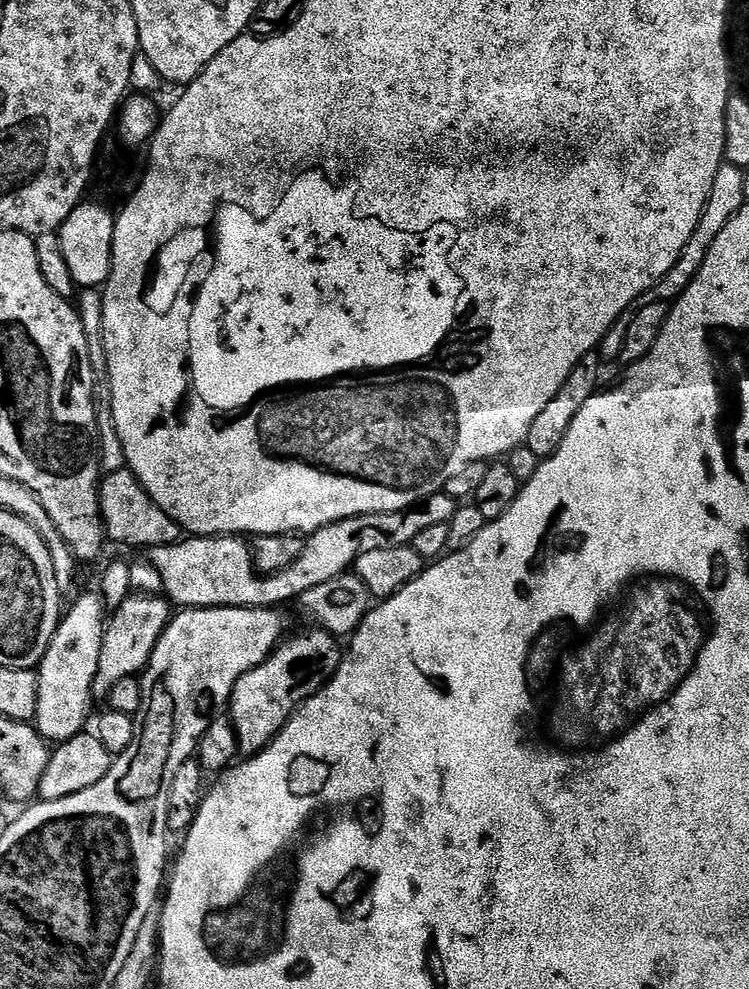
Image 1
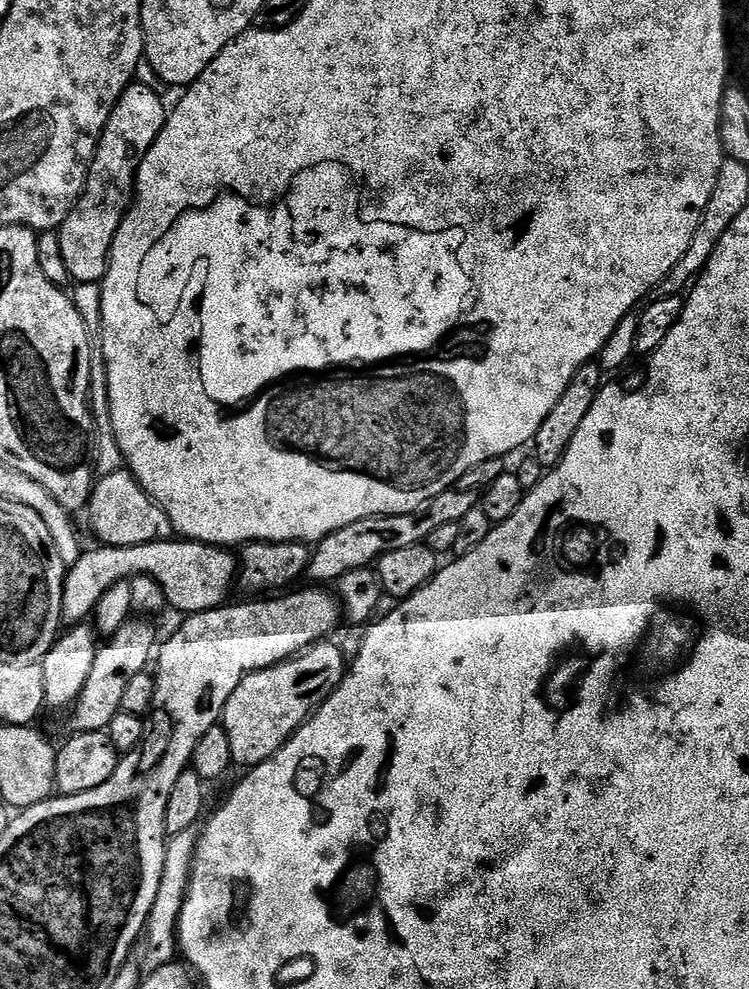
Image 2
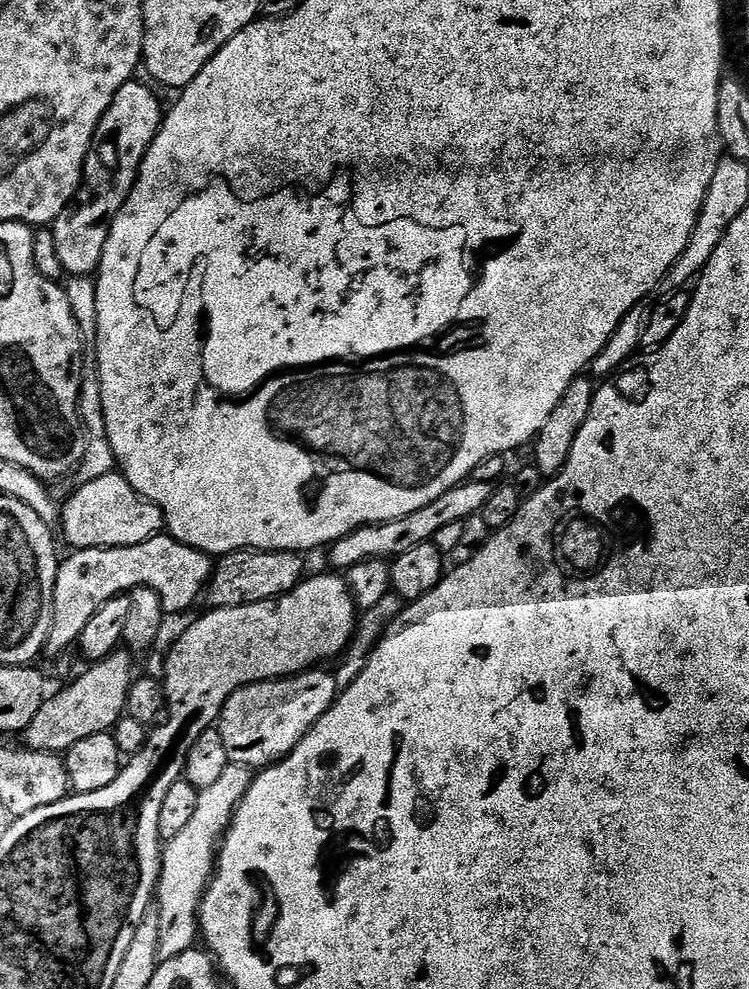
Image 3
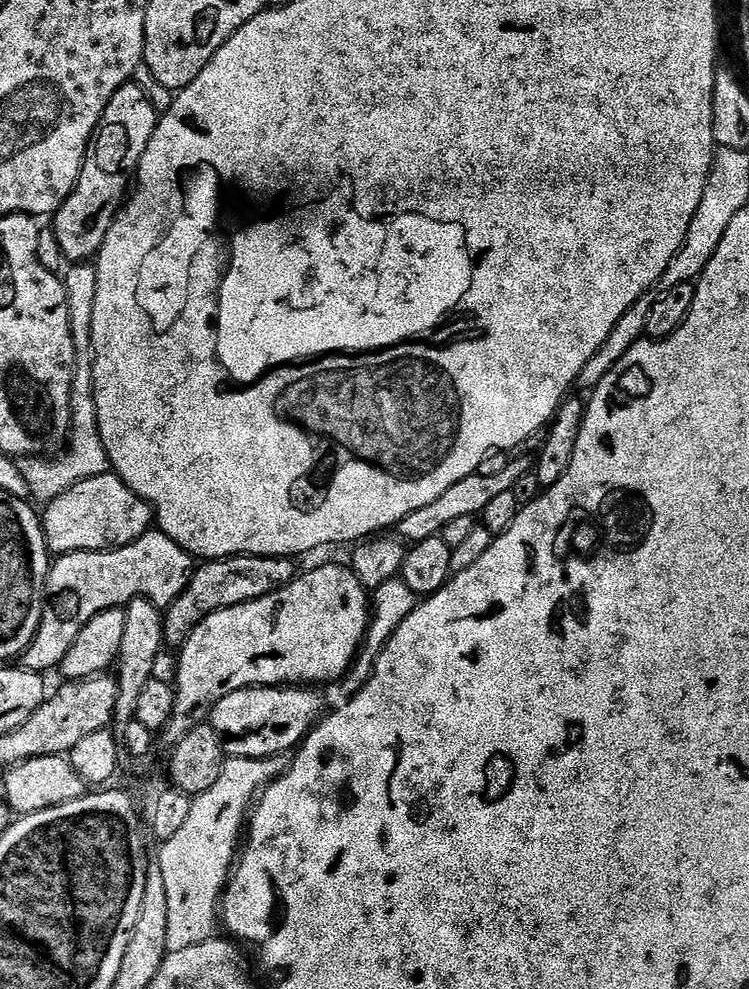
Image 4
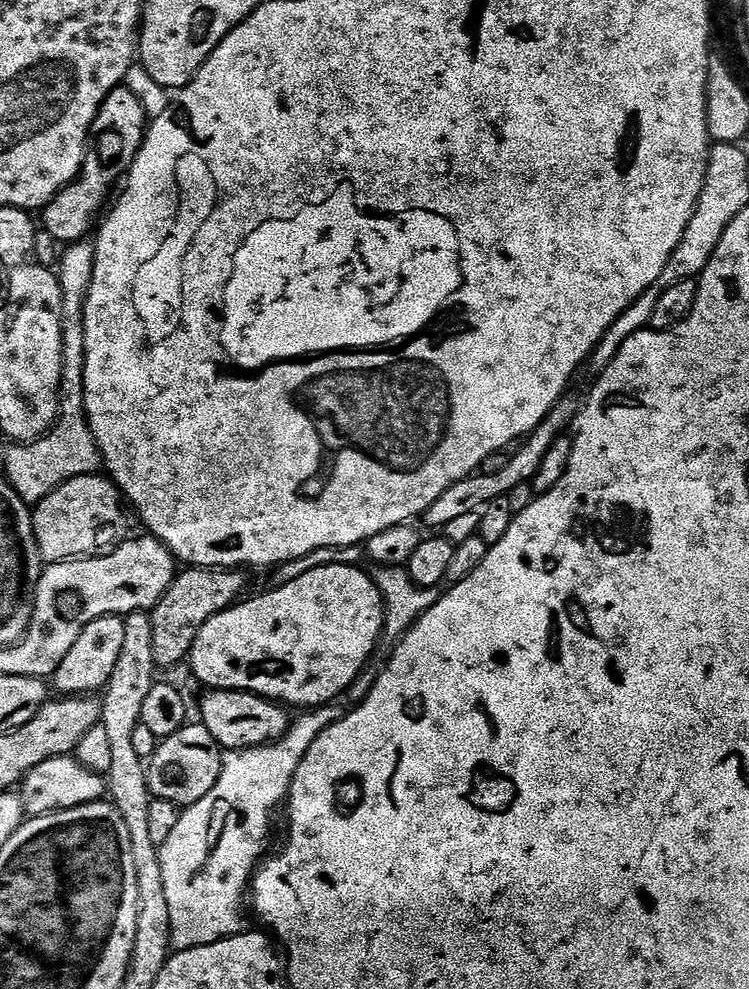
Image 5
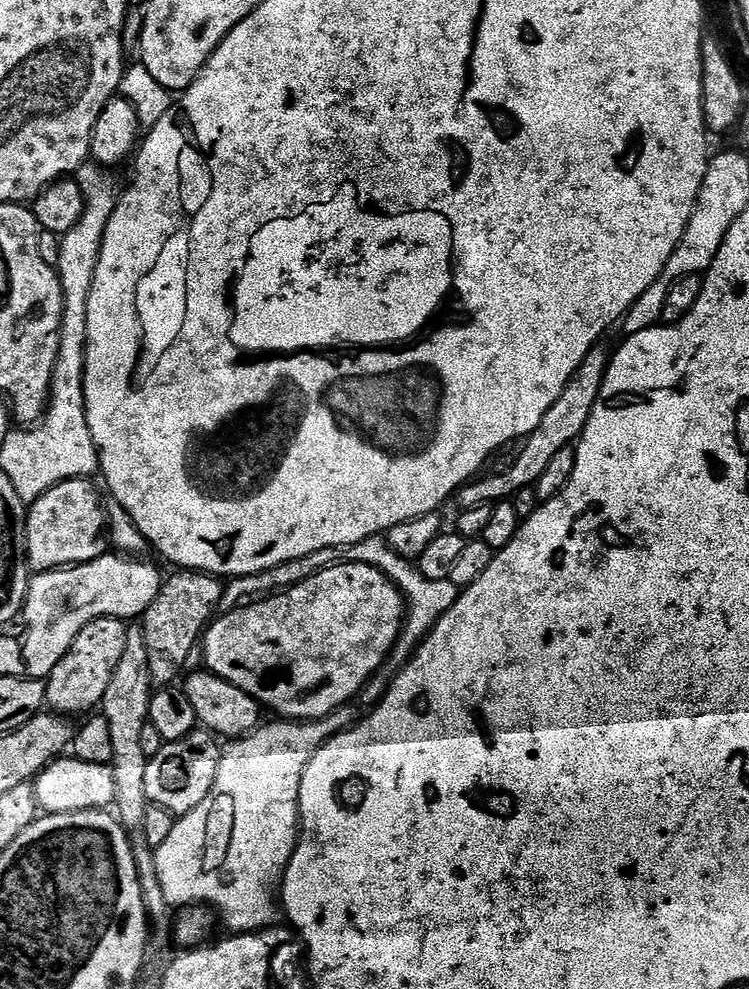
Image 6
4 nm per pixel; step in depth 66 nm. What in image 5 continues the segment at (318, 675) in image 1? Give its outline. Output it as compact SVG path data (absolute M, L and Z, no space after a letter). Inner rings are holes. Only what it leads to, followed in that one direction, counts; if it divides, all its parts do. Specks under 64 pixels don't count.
M225 688L208 690L203 693L204 701L200 704L199 723L214 734L221 749L257 748L281 740L290 727L289 709L285 705L258 696L254 692L231 692Z

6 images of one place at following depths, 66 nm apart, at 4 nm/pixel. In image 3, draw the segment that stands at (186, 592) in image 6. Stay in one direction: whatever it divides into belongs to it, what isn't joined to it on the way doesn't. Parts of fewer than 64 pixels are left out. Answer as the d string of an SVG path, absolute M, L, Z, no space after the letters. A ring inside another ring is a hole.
M243 548L237 552L228 552L215 561L212 578L206 585L209 609L237 608L250 606L254 602L273 600L282 594L290 594L294 586L306 579L304 556L290 550L266 550Z

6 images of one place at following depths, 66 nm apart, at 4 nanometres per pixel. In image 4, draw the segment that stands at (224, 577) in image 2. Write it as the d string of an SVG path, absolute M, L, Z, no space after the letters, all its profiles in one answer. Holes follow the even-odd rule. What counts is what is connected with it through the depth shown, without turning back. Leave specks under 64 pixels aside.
M149 530L142 538L121 548L109 548L103 552L65 552L57 560L60 561L57 564L55 561L48 570L48 585L44 591L44 613L40 629L22 657L23 667L41 674L48 674L51 668L52 671L59 669L62 658L66 658L70 646L74 646L74 638L82 634L82 626L86 626L90 618L111 608L123 608L125 604L137 600L139 596L166 610L180 597L182 590L186 590L194 571L192 553L178 546L178 542L174 542L159 530Z

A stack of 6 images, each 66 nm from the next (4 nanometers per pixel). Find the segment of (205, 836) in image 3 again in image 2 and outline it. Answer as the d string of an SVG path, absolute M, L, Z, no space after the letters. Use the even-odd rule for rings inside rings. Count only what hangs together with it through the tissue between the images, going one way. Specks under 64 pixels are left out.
M191 831L178 834L167 841L158 898L154 898L154 906L150 910L148 922L144 925L142 939L138 944L138 952L140 948L138 963L145 973L158 970L177 959L180 911L184 905L184 895L188 893L188 878L192 874L192 860L196 856L197 839L197 833Z

